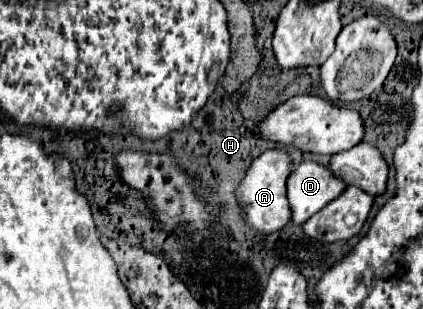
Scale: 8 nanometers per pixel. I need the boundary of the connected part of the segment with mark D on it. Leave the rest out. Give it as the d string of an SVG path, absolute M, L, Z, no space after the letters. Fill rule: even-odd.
M301 162L287 178L287 198L291 206L291 222L303 224L333 198L337 198L347 184L333 176L333 172L317 162Z

